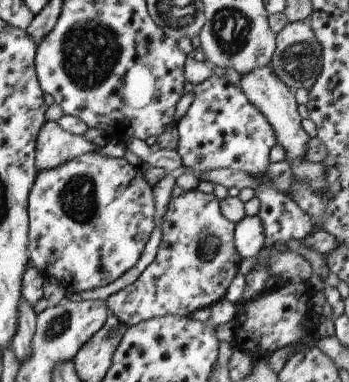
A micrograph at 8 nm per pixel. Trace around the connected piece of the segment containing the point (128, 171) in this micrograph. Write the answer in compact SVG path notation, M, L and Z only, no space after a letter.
M88 152L57 168L37 172L29 193L29 247L38 255L33 267L44 278L72 287L76 293L108 285L132 269L156 225L153 187L146 182L144 170L145 166L133 166L126 158Z

